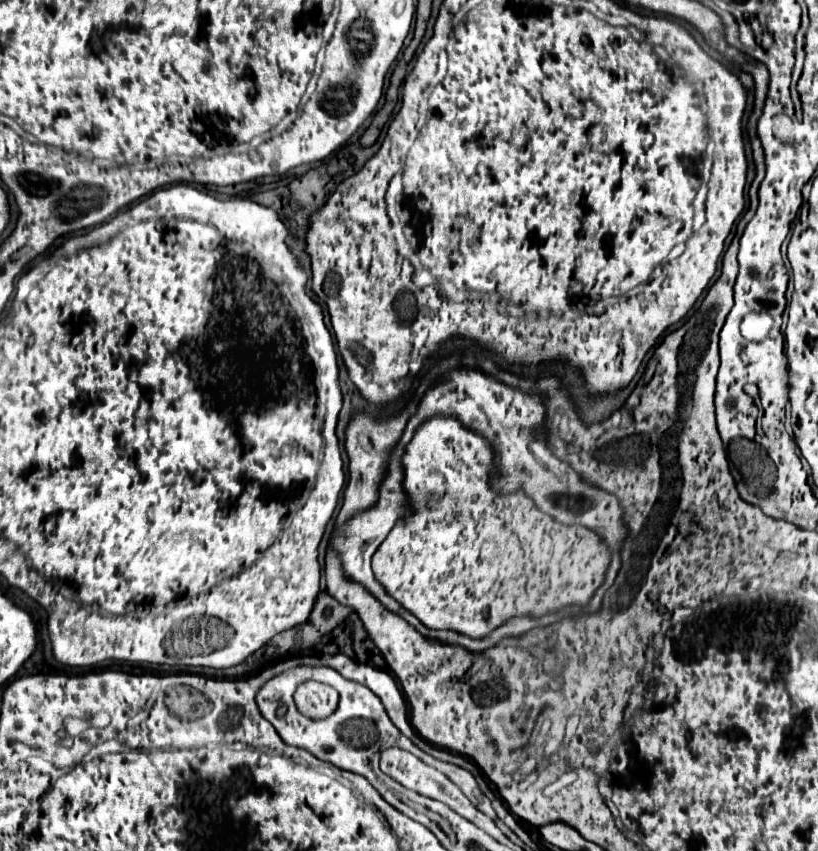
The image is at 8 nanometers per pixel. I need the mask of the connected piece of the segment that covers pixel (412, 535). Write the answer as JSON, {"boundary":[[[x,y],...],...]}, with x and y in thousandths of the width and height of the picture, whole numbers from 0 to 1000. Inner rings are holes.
{"boundary":[[[532,486],[524,494],[520,494],[507,505],[507,512],[498,522],[495,533],[490,538],[490,545],[493,545],[493,576],[500,583],[500,590],[505,595],[505,604],[498,606],[498,609],[490,609],[483,616],[480,625],[476,625],[476,630],[461,644],[461,649],[456,651],[456,672],[458,672],[458,679],[463,682],[463,686],[471,691],[471,696],[478,703],[483,703],[498,719],[510,724],[522,738],[554,740],[554,743],[568,745],[573,750],[593,750],[605,738],[615,736],[620,729],[625,729],[630,724],[661,726],[661,724],[683,719],[683,717],[696,714],[696,712],[718,712],[720,705],[725,703],[727,693],[740,684],[740,672],[742,672],[744,660],[747,660],[747,646],[740,639],[740,635],[727,623],[720,623],[715,618],[708,618],[708,616],[691,618],[691,616],[678,613],[671,604],[664,604],[639,576],[632,576],[632,578],[625,578],[625,580],[605,580],[603,573],[600,573],[600,562],[608,555],[608,550],[603,545],[603,538],[605,538],[603,522],[593,512],[588,512],[586,508],[566,501],[559,491],[544,489],[544,486]]]}

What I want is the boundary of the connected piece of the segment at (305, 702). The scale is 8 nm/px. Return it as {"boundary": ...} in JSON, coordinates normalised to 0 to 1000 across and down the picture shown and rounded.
{"boundary":[[[370,801],[361,811],[361,827],[366,837],[385,846],[405,841],[407,832],[412,832],[412,823],[414,823],[412,811],[392,801]]]}

